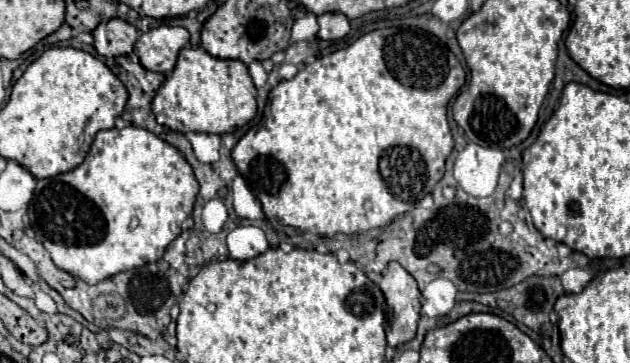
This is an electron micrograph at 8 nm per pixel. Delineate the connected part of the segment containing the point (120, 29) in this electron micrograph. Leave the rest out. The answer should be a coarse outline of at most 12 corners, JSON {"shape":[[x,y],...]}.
{"shape":[[122,18],[92,32],[106,58],[132,54],[138,30]]}

